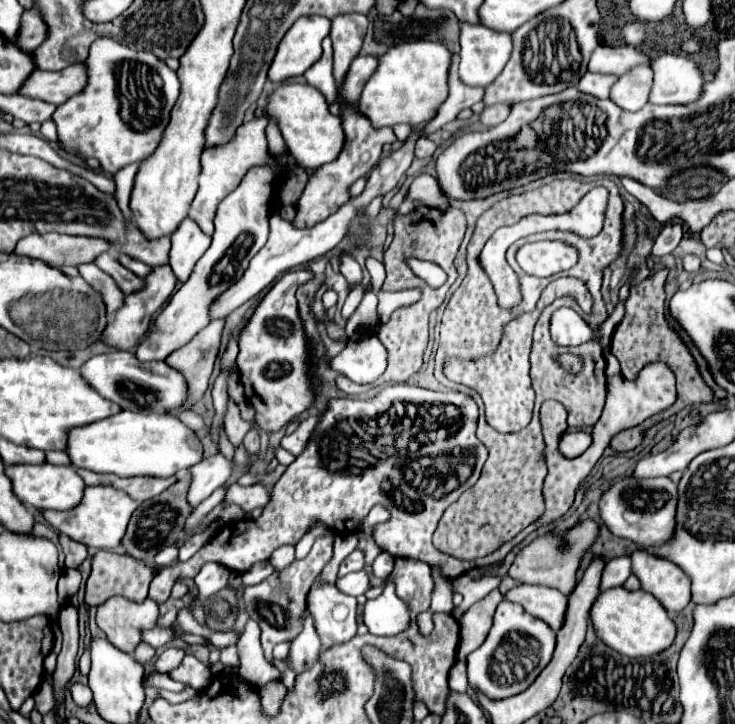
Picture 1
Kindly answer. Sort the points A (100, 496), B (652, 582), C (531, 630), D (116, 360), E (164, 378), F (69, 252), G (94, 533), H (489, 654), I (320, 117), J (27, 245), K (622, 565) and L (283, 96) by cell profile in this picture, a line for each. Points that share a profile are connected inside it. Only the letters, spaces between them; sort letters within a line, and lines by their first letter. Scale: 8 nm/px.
A G
B
C H
D E
F J
I L
K

